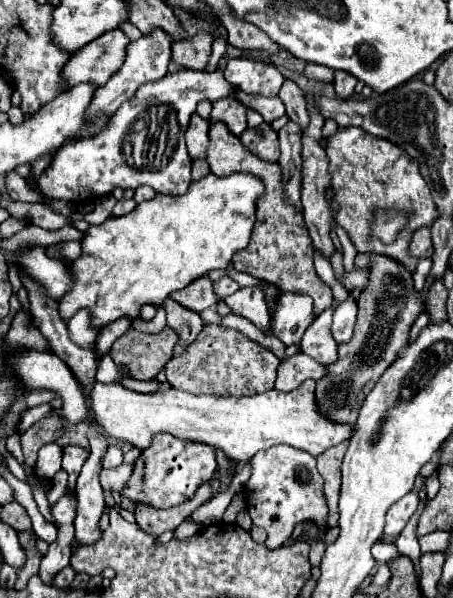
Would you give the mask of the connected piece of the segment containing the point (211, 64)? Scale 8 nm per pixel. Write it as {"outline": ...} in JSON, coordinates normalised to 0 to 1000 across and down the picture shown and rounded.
{"outline":[[[481,64],[472,67],[472,70],[468,72],[468,90],[453,115],[455,119],[468,120],[481,112],[483,102],[499,87],[499,75],[501,65],[497,64]]]}

